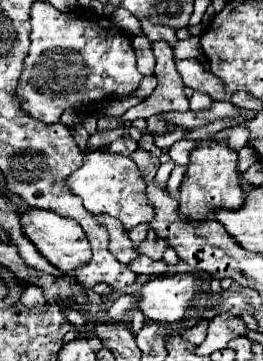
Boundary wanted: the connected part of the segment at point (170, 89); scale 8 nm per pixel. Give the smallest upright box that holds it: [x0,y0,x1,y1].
[122,41,188,125]

